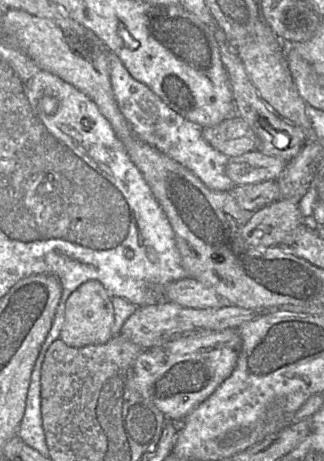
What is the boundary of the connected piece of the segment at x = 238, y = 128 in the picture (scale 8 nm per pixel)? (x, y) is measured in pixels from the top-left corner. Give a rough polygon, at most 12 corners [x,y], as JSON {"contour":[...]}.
{"contour":[[234,116],[205,127],[203,138],[236,157],[257,150],[249,124]]}

